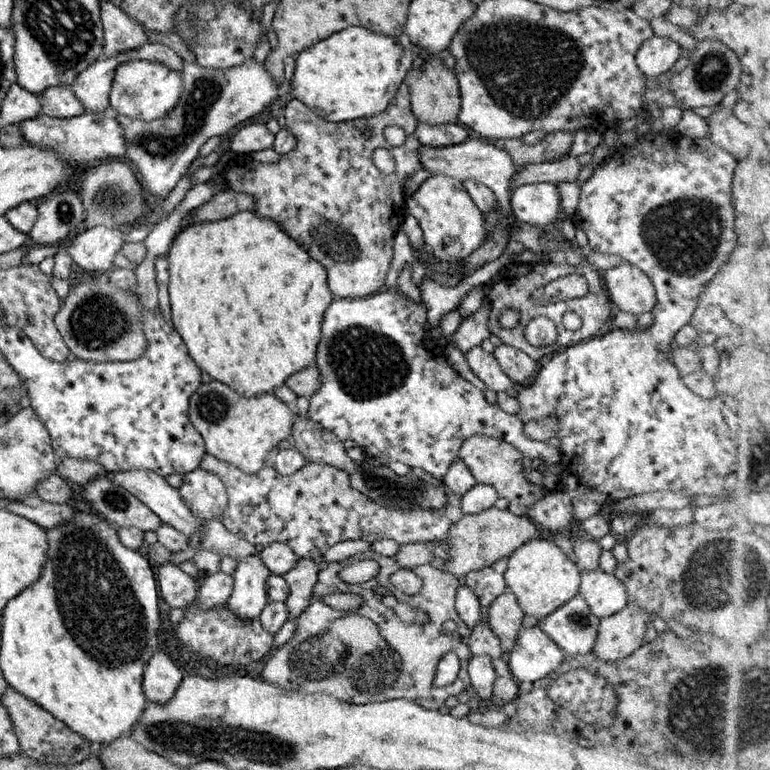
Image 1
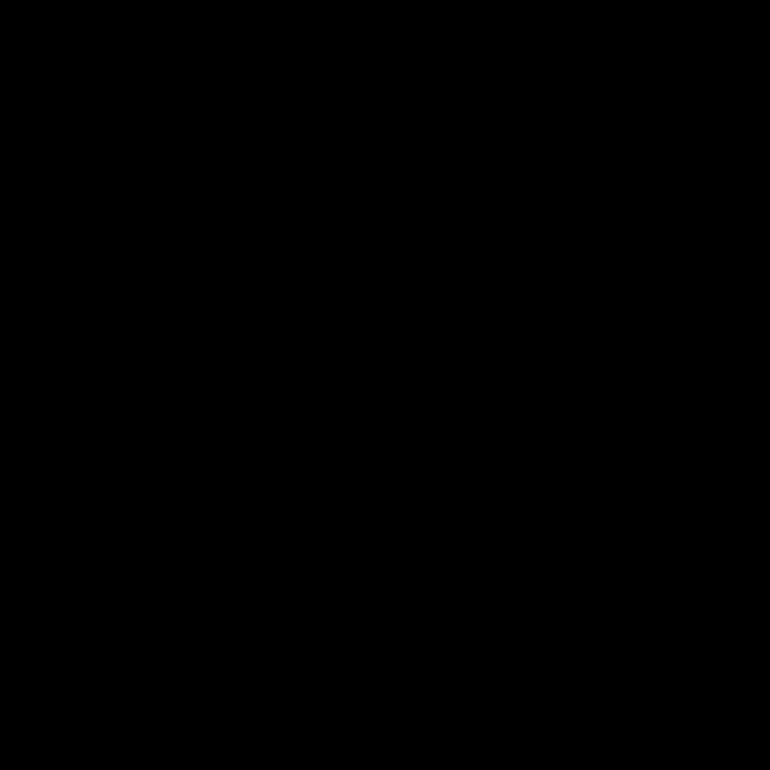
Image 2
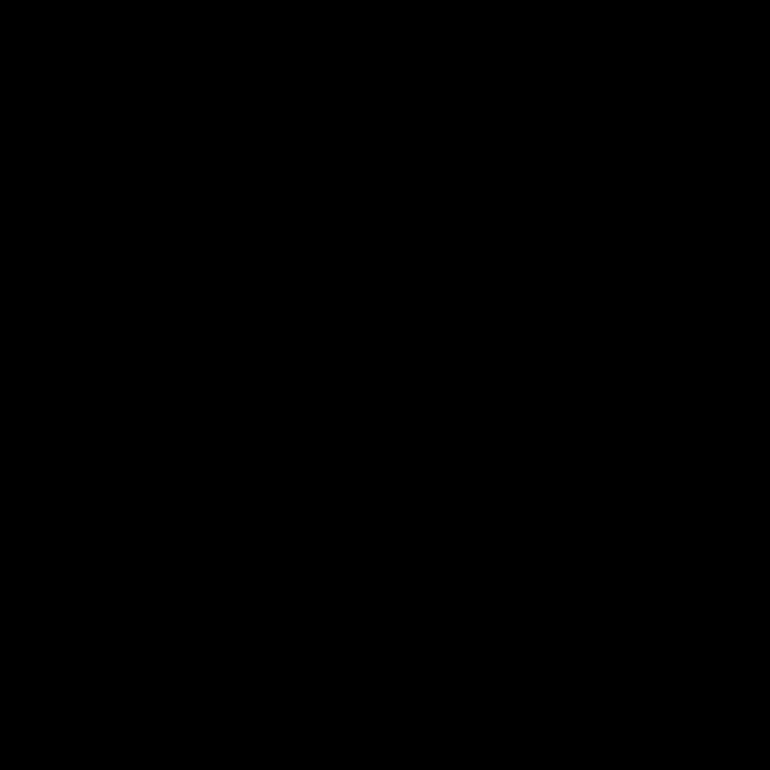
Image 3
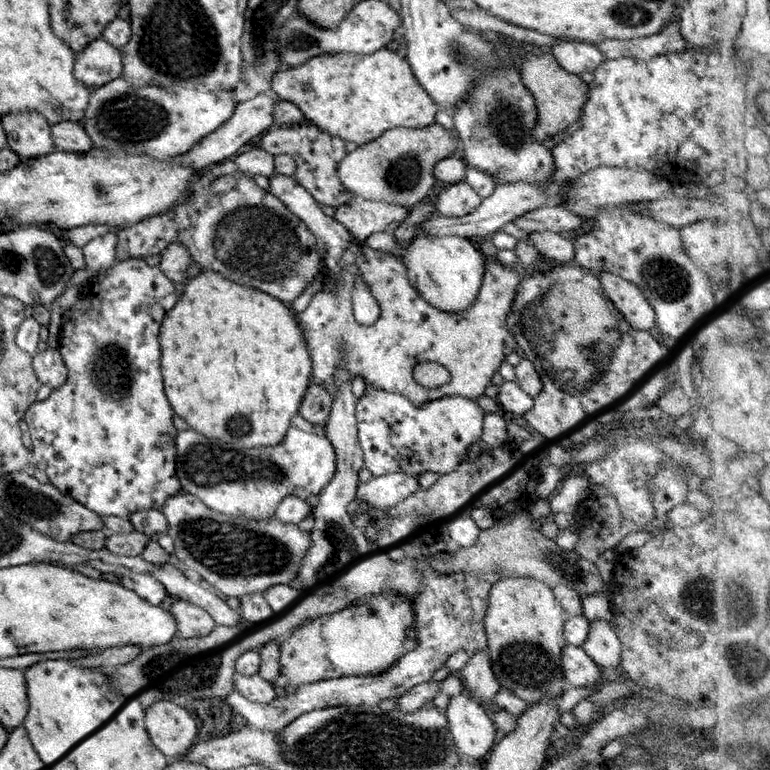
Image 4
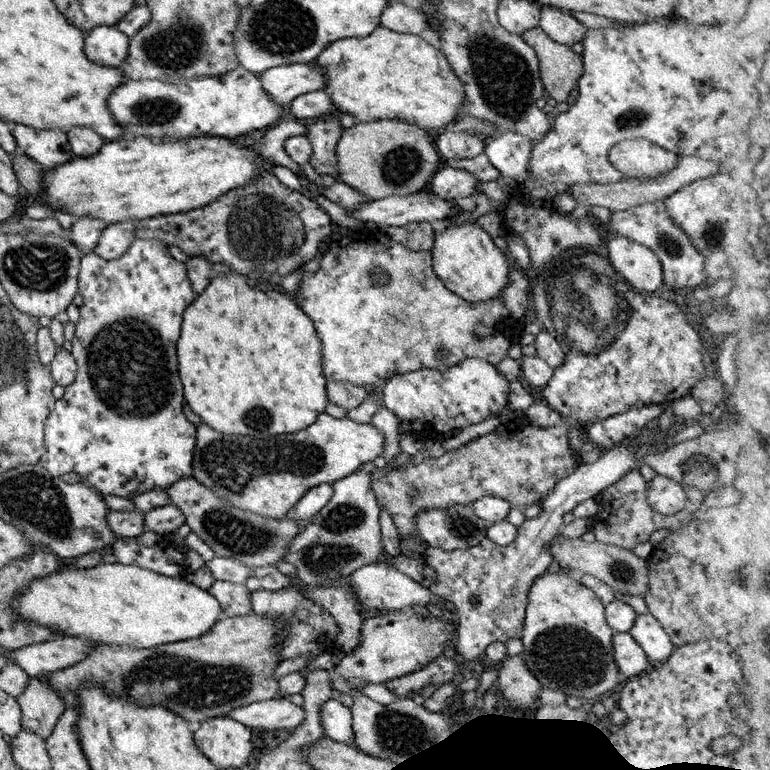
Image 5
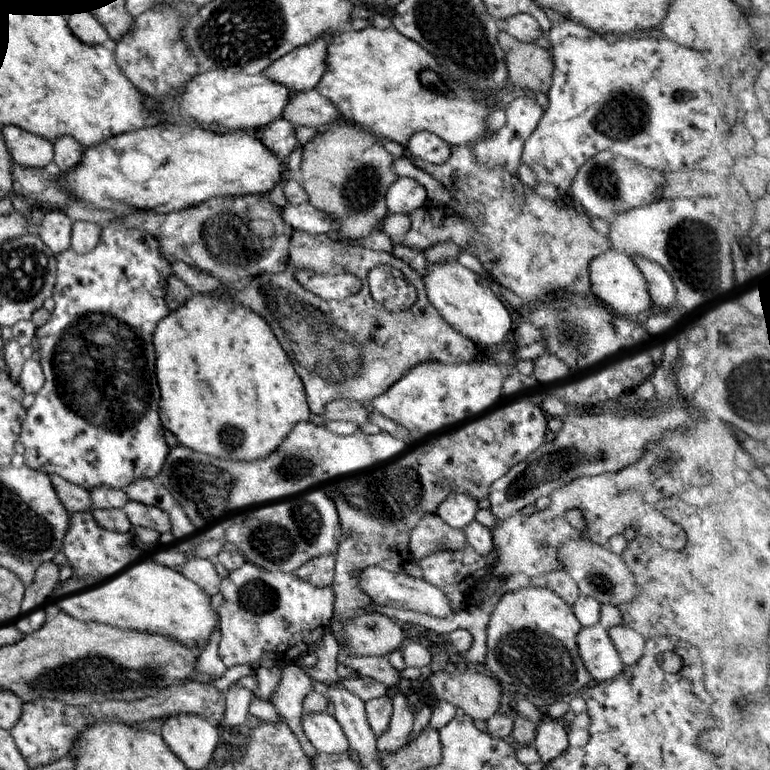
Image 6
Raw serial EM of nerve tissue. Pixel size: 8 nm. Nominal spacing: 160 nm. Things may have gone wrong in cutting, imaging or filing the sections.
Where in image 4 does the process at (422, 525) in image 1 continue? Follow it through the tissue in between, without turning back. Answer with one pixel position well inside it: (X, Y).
(234, 556)

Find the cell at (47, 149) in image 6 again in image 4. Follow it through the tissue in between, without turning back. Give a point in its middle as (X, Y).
(28, 135)

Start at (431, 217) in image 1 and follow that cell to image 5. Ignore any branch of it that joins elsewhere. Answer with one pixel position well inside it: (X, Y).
(464, 259)

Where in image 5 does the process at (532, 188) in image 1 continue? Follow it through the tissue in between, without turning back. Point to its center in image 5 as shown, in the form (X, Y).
(448, 182)

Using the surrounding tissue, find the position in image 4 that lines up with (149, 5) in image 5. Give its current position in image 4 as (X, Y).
(143, 9)

